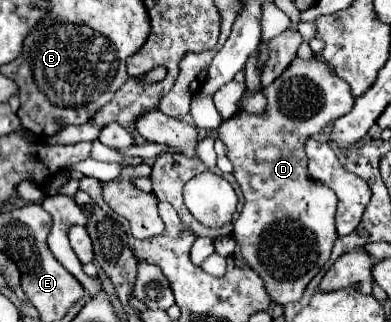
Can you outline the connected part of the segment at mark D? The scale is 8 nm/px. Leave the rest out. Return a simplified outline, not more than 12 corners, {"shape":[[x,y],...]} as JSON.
{"shape":[[315,56],[217,134],[245,206],[233,236],[269,298],[303,296],[337,240],[305,142],[347,114]]}

